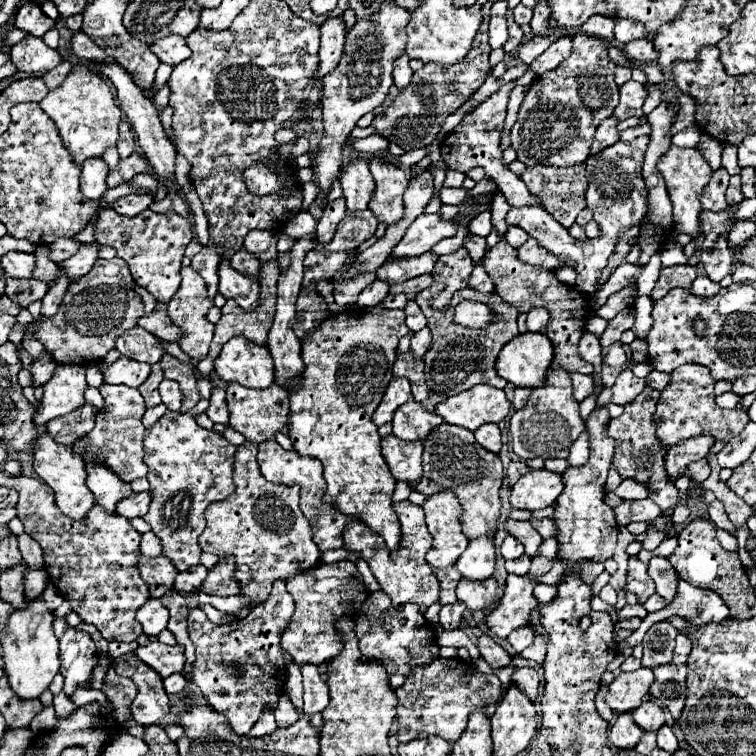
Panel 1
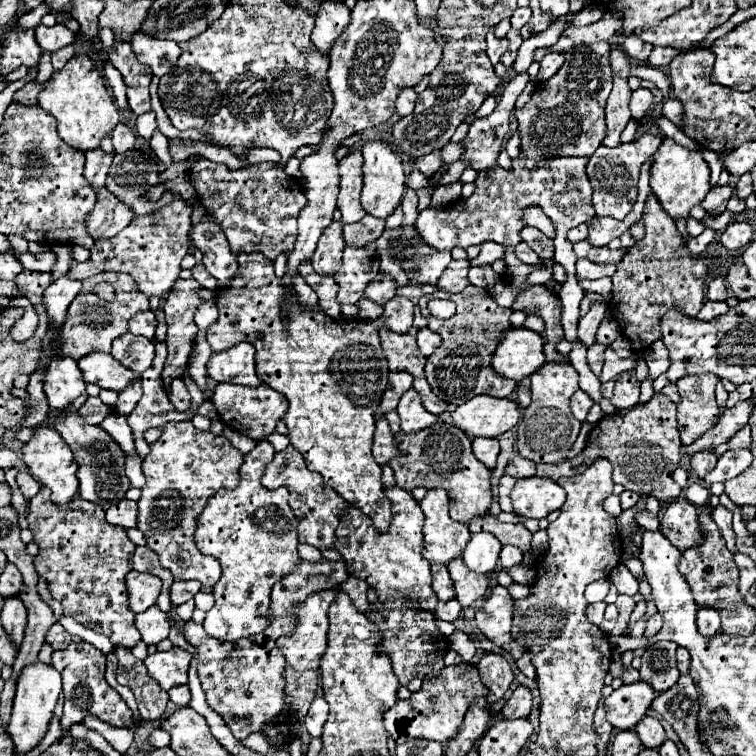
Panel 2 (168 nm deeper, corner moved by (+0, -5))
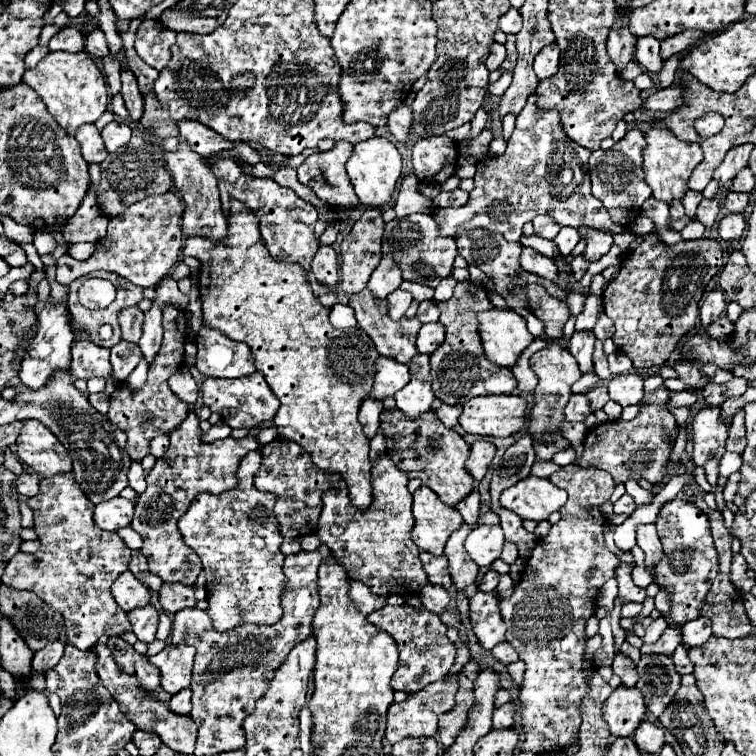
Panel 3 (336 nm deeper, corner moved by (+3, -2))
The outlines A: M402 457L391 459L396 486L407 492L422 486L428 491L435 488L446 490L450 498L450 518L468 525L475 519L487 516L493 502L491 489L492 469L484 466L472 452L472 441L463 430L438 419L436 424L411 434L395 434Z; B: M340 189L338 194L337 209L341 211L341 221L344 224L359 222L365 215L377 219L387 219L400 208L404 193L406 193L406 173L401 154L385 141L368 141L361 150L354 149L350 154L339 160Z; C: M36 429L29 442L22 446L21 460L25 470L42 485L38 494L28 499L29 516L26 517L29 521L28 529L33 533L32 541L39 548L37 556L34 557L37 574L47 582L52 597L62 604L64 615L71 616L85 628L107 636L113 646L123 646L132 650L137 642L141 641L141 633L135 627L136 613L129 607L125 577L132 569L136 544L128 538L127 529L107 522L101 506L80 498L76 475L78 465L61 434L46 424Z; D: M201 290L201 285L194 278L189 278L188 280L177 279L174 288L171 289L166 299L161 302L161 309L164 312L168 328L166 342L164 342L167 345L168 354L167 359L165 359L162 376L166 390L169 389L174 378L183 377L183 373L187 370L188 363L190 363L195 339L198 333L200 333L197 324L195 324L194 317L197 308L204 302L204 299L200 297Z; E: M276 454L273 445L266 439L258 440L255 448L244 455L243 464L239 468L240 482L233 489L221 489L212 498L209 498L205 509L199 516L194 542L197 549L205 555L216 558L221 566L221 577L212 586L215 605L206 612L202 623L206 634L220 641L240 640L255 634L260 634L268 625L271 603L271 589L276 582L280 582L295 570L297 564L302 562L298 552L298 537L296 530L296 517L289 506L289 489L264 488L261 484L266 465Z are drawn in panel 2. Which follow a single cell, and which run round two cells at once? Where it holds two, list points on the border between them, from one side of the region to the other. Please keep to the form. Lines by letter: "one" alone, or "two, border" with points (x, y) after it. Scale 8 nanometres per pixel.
A: one
B: two, border (360, 150), (363, 159), (363, 183), (359, 200), (366, 214)
C: two, border (42, 486), (44, 485), (47, 488), (50, 499), (57, 505), (68, 503), (77, 494)
D: one
E: one

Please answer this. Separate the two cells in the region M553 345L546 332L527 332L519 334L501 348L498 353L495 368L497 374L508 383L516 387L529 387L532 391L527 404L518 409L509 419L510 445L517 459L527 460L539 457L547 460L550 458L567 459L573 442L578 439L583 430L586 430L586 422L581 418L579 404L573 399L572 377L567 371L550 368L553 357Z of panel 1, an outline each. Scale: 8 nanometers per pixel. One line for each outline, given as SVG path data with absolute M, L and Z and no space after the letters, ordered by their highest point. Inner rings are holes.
M545 331L527 332L501 348L495 368L508 383L533 390L544 385L553 355L553 345Z
M549 368L544 385L533 389L527 404L515 411L509 419L508 428L512 437L510 445L517 459L567 459L573 442L586 430L585 419L580 416L580 403L573 399L572 392L571 374Z

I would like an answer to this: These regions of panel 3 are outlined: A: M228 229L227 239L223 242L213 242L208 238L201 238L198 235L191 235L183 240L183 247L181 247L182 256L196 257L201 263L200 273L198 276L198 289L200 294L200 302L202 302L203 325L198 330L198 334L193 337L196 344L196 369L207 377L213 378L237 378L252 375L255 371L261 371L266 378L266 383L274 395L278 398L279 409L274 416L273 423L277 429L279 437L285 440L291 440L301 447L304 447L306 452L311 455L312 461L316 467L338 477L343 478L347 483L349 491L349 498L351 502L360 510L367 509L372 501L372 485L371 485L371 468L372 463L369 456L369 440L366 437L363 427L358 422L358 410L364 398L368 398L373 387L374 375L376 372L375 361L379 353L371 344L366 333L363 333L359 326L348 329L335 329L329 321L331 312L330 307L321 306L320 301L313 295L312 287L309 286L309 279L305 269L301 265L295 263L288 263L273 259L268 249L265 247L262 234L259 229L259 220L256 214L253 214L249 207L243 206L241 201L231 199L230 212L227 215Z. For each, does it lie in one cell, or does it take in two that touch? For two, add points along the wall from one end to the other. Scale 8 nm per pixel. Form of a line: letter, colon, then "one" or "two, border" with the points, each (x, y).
A: two, border (203, 324), (221, 330), (234, 340), (242, 341), (251, 350), (253, 365), (257, 370)

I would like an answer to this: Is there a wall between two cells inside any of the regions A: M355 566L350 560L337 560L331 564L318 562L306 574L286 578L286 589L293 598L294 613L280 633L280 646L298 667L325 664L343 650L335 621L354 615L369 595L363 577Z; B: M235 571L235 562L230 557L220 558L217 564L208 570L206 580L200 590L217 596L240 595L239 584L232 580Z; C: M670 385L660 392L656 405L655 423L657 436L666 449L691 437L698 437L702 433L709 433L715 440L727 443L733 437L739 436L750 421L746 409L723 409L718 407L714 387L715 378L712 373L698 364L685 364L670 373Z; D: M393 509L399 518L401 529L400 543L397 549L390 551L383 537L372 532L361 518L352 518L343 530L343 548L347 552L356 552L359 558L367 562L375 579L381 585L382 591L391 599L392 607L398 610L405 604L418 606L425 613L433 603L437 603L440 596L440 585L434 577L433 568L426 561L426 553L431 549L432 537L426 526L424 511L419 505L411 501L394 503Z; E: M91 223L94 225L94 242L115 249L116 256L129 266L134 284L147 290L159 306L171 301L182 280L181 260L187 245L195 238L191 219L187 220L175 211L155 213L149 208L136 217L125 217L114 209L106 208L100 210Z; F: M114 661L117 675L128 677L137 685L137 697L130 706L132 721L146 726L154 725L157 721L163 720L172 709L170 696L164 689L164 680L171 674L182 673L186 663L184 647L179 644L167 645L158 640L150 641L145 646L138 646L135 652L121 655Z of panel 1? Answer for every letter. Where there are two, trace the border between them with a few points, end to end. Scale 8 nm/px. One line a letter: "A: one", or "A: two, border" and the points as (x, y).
A: one
B: one
C: one
D: one
E: one
F: two, border (135, 652), (135, 655), (152, 668), (163, 680)

